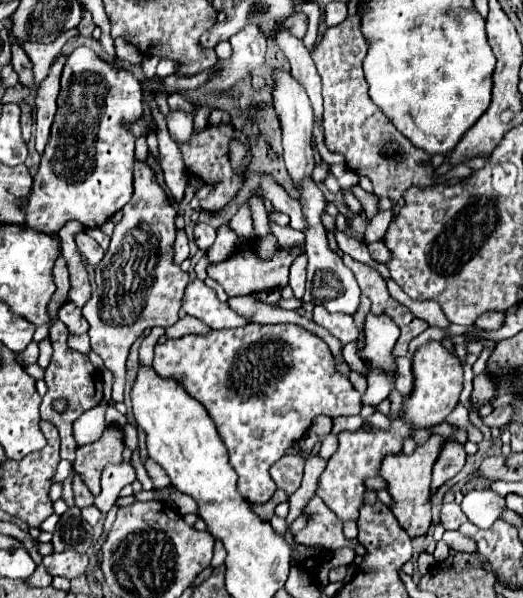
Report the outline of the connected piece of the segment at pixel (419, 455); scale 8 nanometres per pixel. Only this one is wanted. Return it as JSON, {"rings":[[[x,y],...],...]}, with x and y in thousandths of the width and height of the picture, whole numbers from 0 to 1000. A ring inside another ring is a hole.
{"rings":[[[828,726],[816,739],[797,742],[793,756],[786,763],[778,759],[744,759],[736,763],[736,769],[728,773],[728,799],[740,806],[740,819],[751,833],[748,839],[748,853],[755,860],[755,866],[763,870],[763,876],[774,883],[774,890],[786,900],[801,900],[813,896],[820,880],[824,880],[824,823],[820,823],[820,809],[824,809],[824,783],[832,776],[832,769],[839,766],[839,756],[851,742],[851,732],[839,726]]]}

